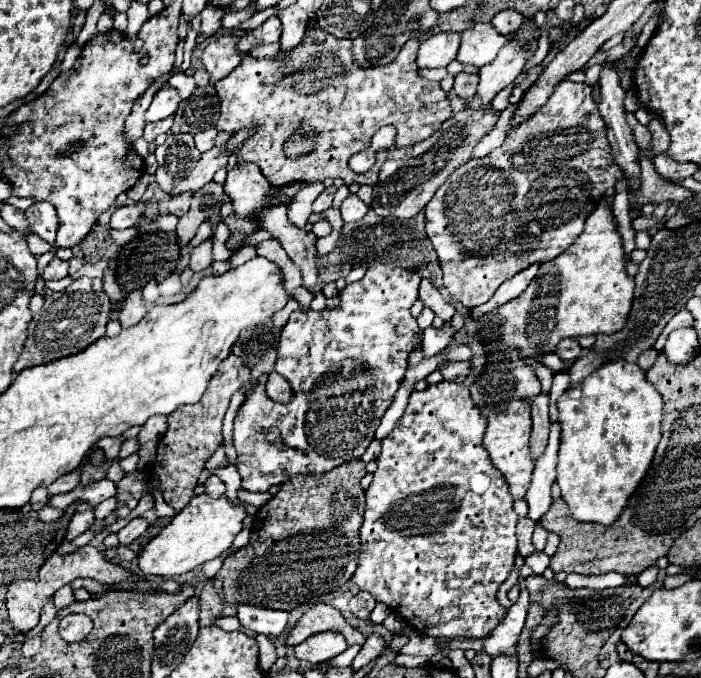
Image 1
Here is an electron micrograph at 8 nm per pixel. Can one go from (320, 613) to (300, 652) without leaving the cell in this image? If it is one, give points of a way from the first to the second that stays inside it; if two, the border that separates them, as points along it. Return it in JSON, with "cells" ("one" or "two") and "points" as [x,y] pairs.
{"cells":"two","points":[[295,647],[301,644],[303,640],[313,636],[313,634],[318,634],[325,630],[341,632],[346,638],[348,647]]}

